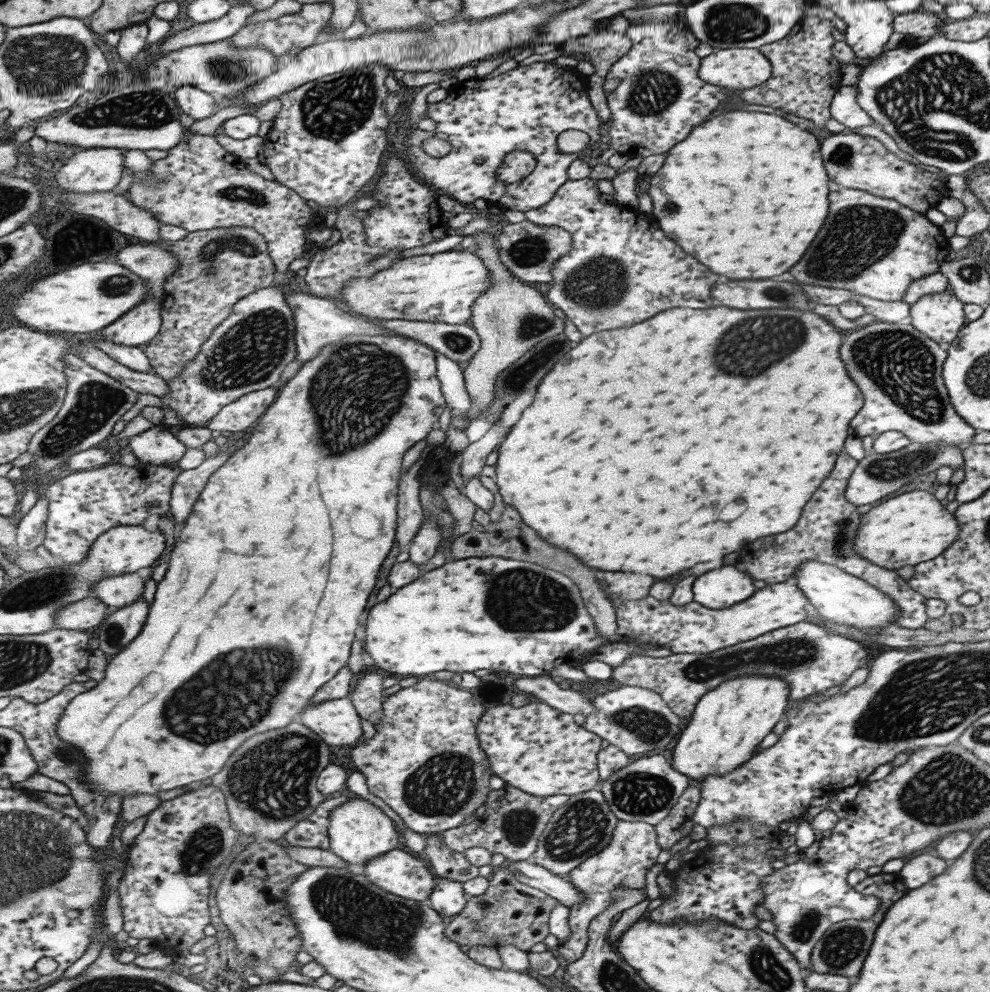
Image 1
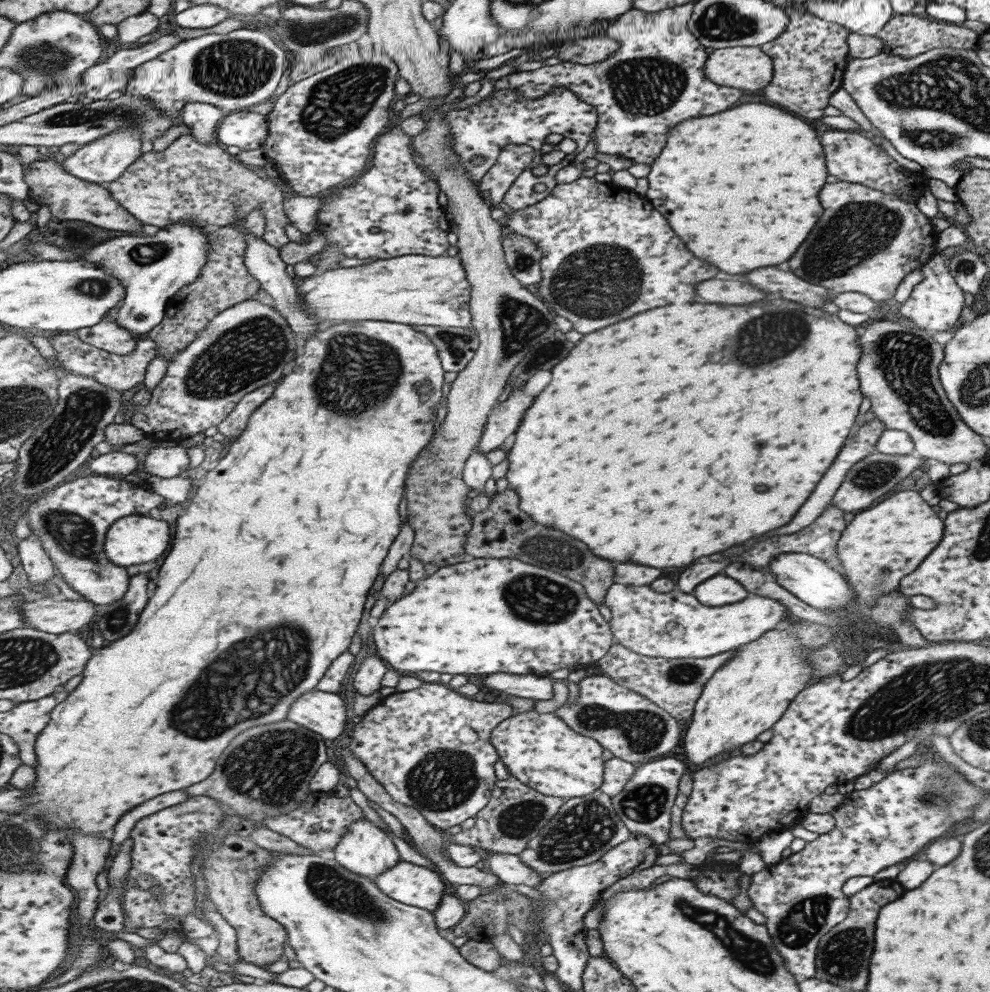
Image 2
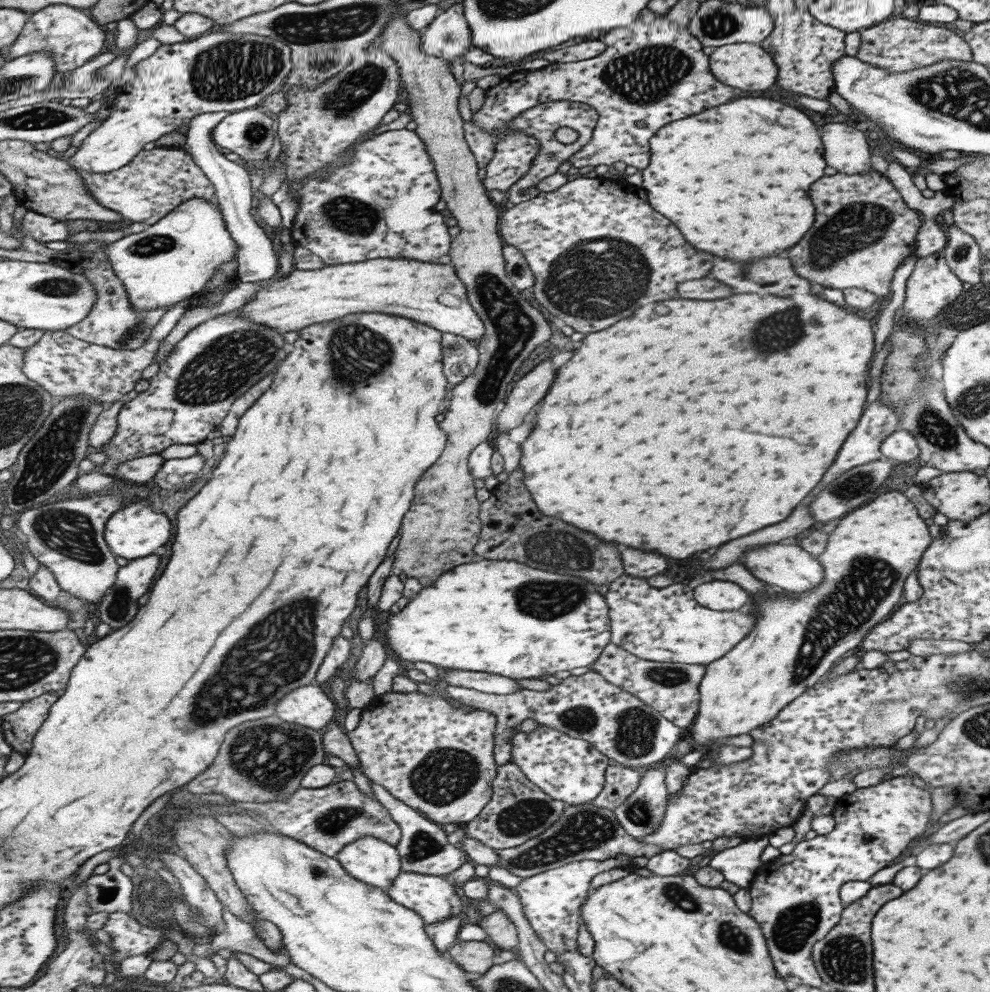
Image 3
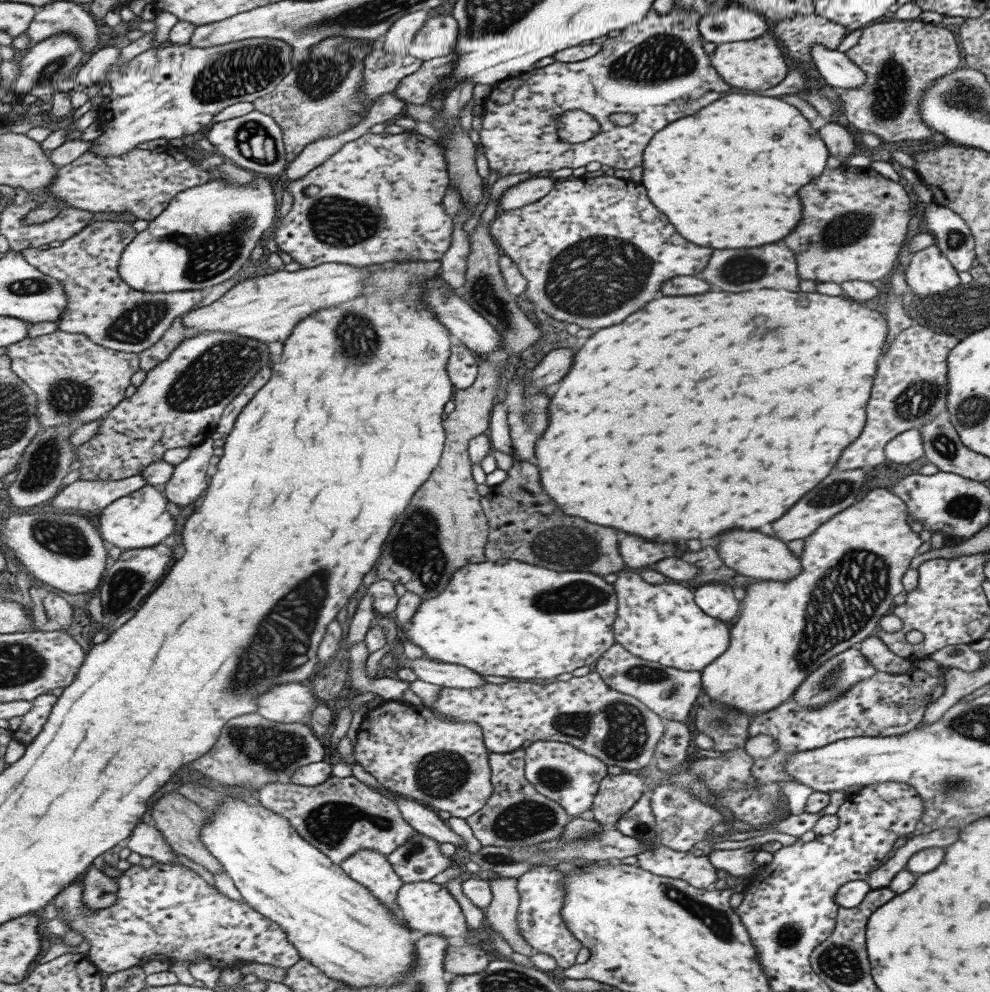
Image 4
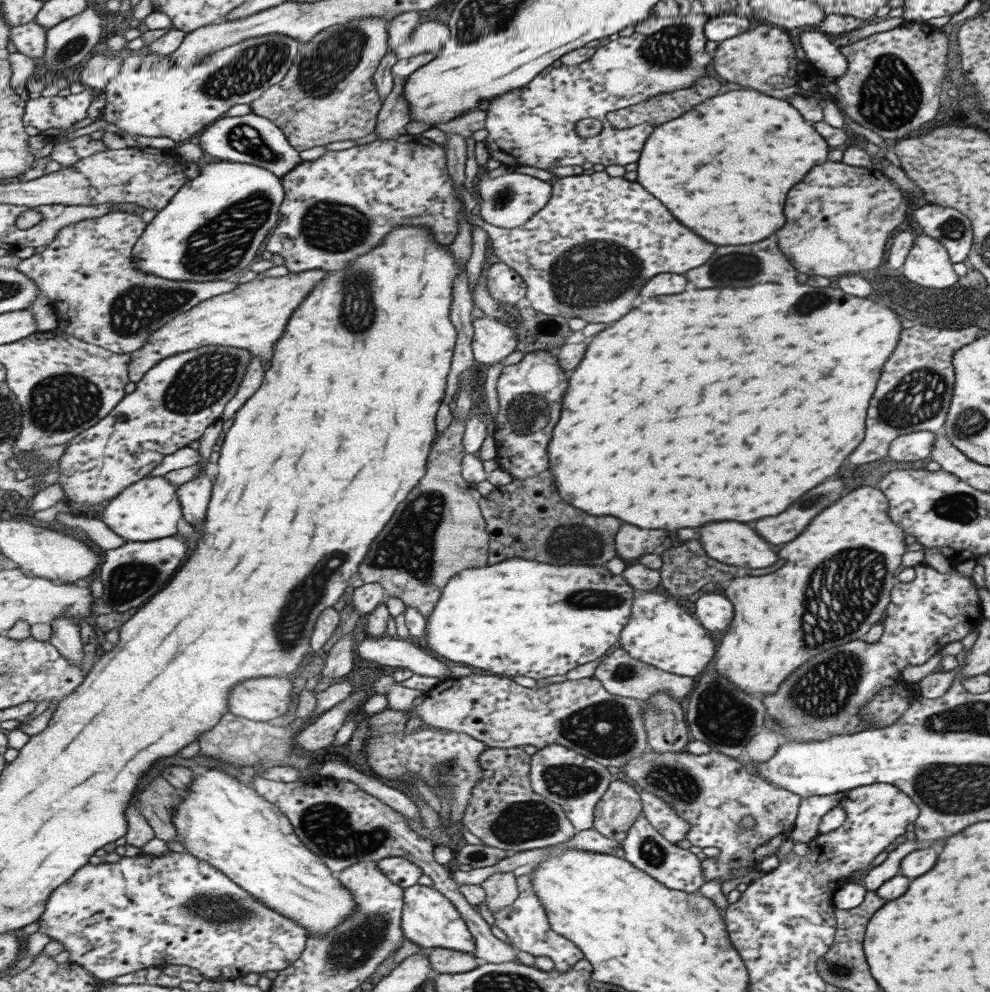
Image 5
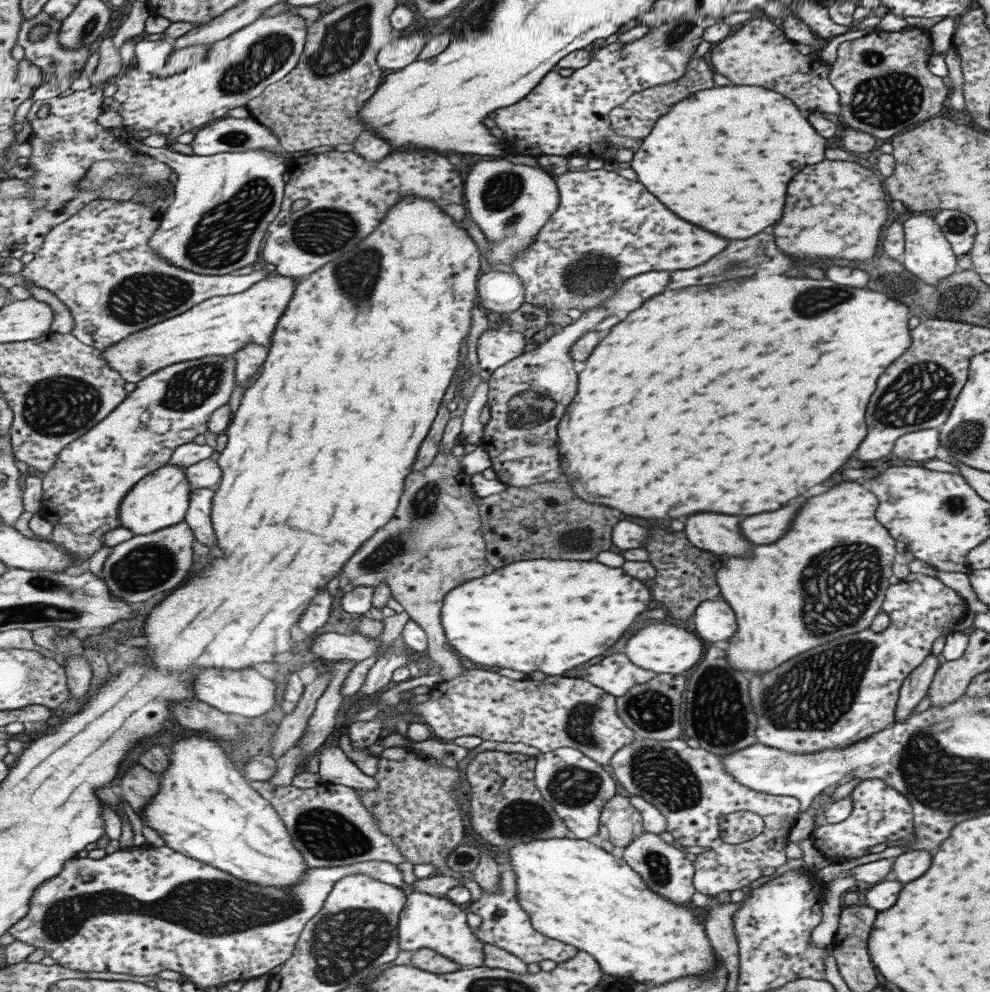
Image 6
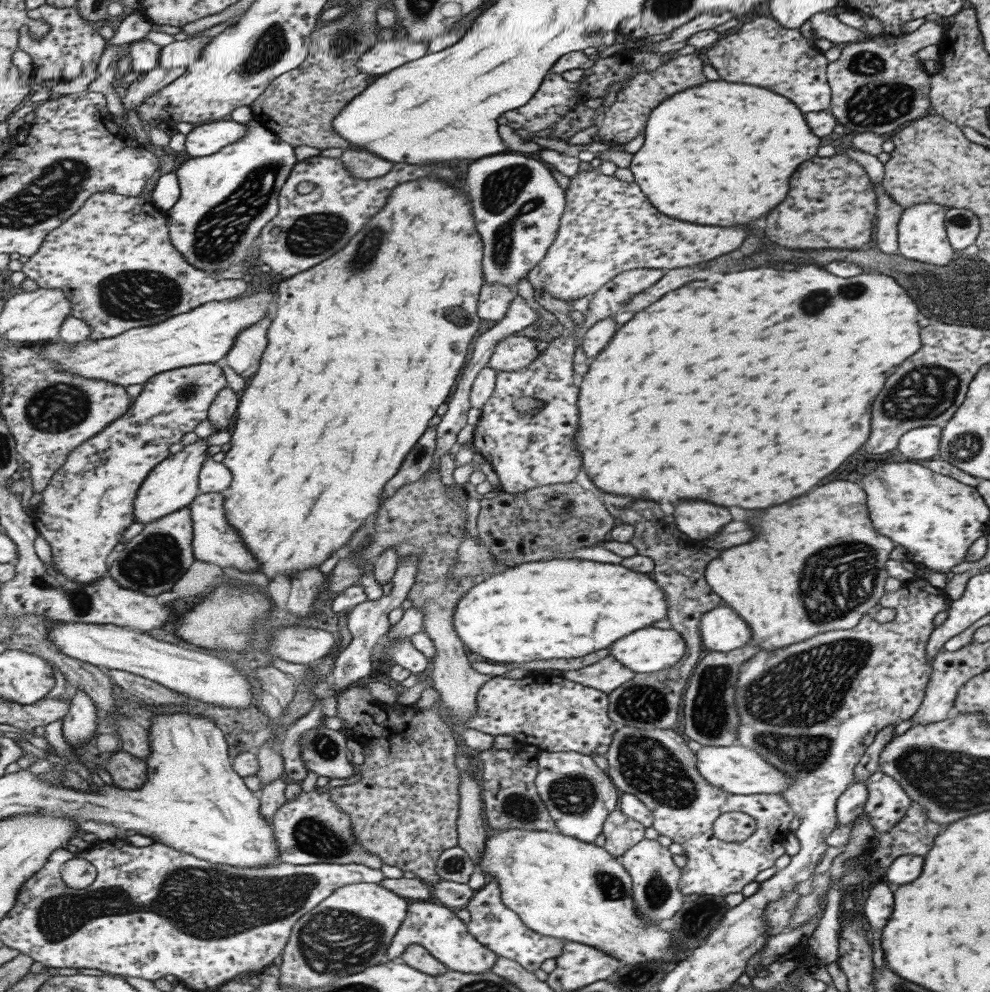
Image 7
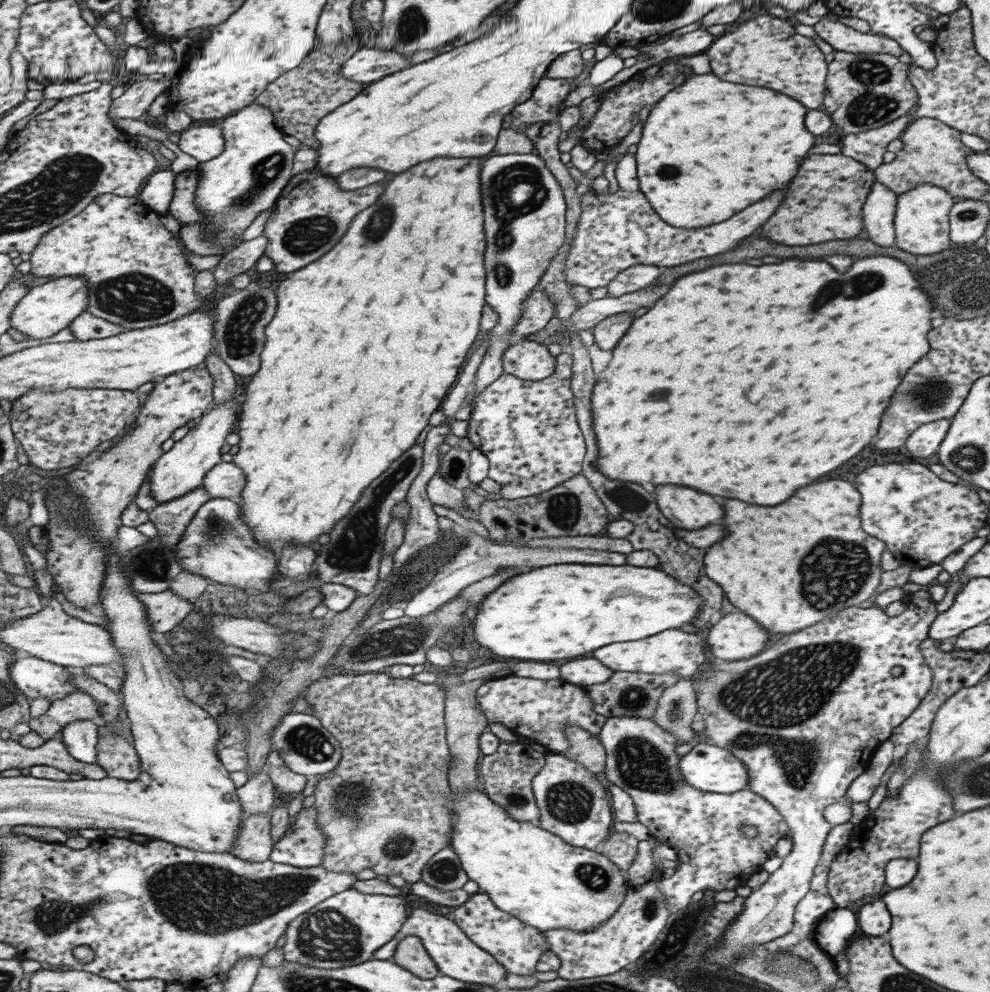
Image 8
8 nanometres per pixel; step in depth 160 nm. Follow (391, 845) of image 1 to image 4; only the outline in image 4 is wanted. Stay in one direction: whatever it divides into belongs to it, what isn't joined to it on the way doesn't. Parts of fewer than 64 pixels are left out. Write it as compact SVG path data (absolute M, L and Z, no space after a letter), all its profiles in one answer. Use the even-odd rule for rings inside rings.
M361 850L340 864L353 880L360 881L387 907L393 911L401 907L397 897L404 880L393 868L388 855L378 850Z

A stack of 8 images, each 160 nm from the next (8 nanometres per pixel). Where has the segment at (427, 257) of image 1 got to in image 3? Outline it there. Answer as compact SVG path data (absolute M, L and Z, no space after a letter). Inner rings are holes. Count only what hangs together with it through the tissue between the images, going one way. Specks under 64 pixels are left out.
M414 259L365 260L325 265L319 270L293 268L279 282L263 286L259 296L239 311L244 318L274 328L281 334L360 312L397 314L475 342L483 339L486 333L484 320L469 302L468 286L460 280L456 268L451 263L445 265Z

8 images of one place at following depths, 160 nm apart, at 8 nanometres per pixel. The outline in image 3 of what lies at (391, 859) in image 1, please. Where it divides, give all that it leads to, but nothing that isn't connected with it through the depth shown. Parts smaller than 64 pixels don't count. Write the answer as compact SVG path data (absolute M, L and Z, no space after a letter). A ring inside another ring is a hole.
M402 872L387 893L399 904L420 913L424 917L425 924L428 926L429 924L443 922L452 916L467 913L463 908L463 900L455 892L453 885L453 883L447 882L447 879L442 876L433 876L421 872Z

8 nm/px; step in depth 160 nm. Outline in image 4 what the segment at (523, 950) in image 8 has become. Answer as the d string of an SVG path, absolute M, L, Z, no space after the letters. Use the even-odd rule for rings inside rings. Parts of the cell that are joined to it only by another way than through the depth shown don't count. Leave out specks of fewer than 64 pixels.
M538 866L518 878L521 902L517 924L520 933L537 953L548 954L556 962L556 972L575 964L575 957L582 947L580 941L572 935L561 915L564 904L564 888L560 886L563 872L553 866Z

